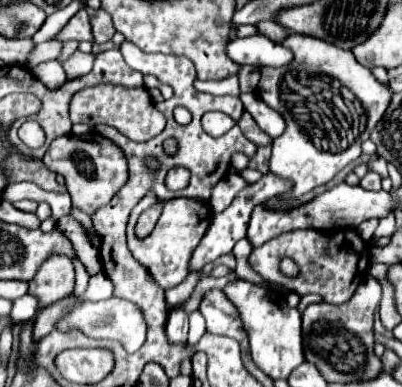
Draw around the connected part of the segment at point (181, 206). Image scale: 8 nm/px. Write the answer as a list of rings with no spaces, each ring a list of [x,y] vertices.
[[[149,192],[137,206],[135,206],[131,212],[129,222],[127,224],[127,244],[129,244],[129,250],[133,252],[133,256],[149,270],[149,274],[155,278],[155,282],[163,288],[163,290],[169,290],[177,284],[181,284],[189,270],[187,270],[187,262],[189,262],[189,256],[193,252],[193,248],[197,246],[197,240],[201,240],[201,236],[207,232],[209,228],[209,220],[213,218],[213,212],[209,210],[207,204],[201,204],[197,200],[189,200],[189,198],[171,198],[171,200],[165,200],[161,202],[163,206],[163,212],[153,228],[153,232],[147,236],[147,238],[137,238],[135,236],[135,225],[139,216],[151,208],[154,204],[157,204],[158,198],[153,192]]]

